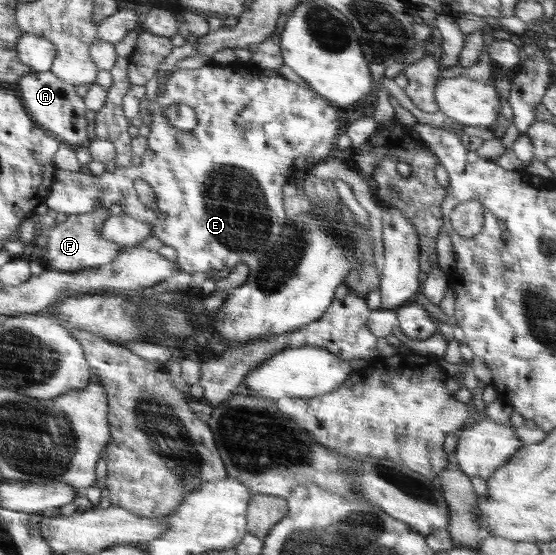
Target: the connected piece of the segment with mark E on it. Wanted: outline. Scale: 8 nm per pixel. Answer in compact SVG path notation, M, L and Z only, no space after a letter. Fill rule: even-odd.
M208 63L201 69L178 69L167 79L164 91L158 91L145 108L152 122L140 165L110 166L98 177L56 169L44 204L54 213L74 215L118 204L122 213L148 222L152 236L158 237L164 247L175 247L179 269L195 276L225 267L233 269L237 263L252 266L272 249L286 224L283 185L295 172L294 159L309 155L319 161L330 158L340 127L337 108L318 93L280 75L266 76L253 64ZM172 103L185 103L196 112L198 123L192 131L176 129L164 116L164 109ZM136 179L143 179L154 189L156 211L139 202L133 189Z

